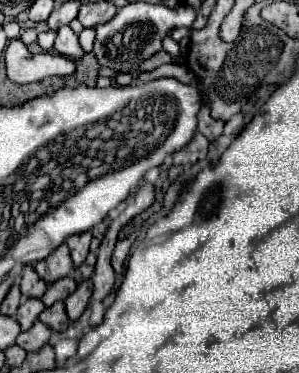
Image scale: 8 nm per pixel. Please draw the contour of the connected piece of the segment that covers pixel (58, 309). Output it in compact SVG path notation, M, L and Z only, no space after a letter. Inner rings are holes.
M62 301L54 303L52 307L46 307L38 319L42 323L46 323L54 331L66 331L68 325L70 325L70 319L68 319L68 315L64 311L64 303Z

